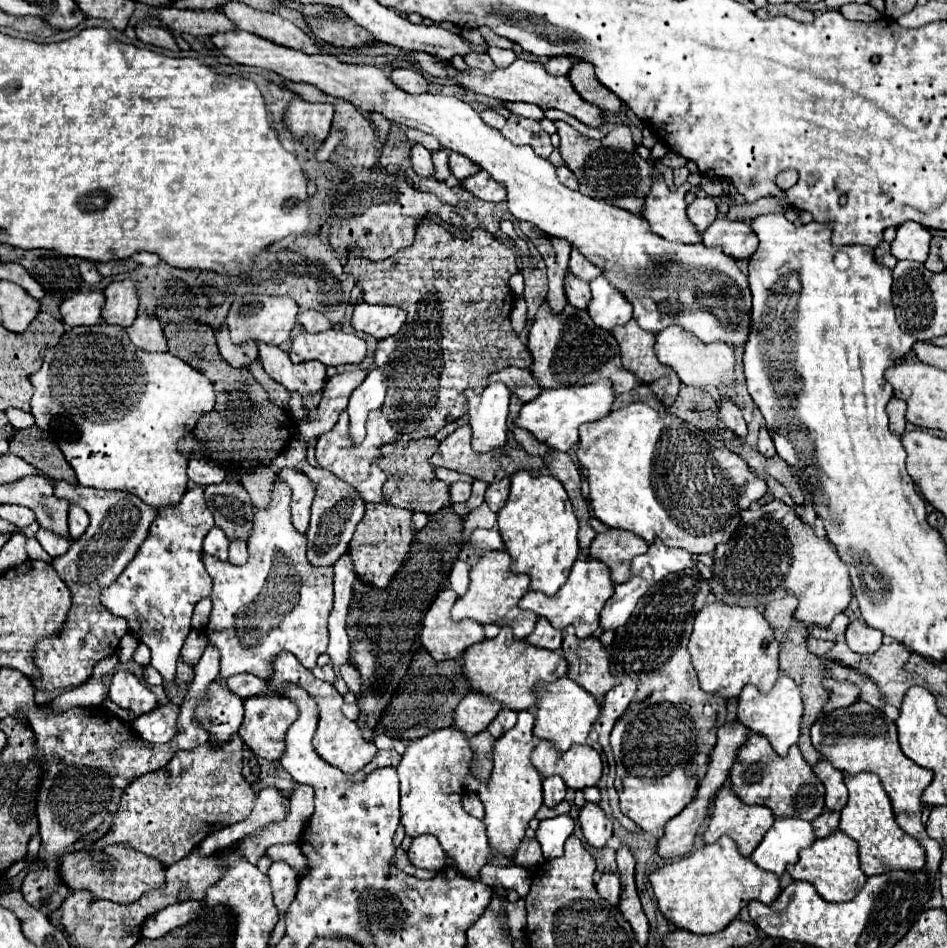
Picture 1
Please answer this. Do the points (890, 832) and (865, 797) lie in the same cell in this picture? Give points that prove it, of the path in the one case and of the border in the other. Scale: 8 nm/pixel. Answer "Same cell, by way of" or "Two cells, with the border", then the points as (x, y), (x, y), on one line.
Same cell, by way of (885, 825), (882, 820), (862, 810)

